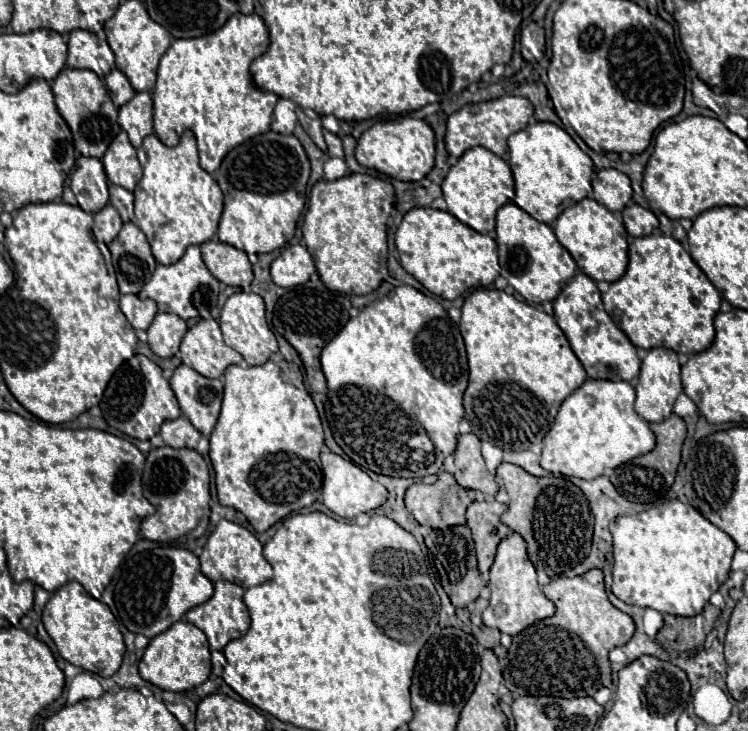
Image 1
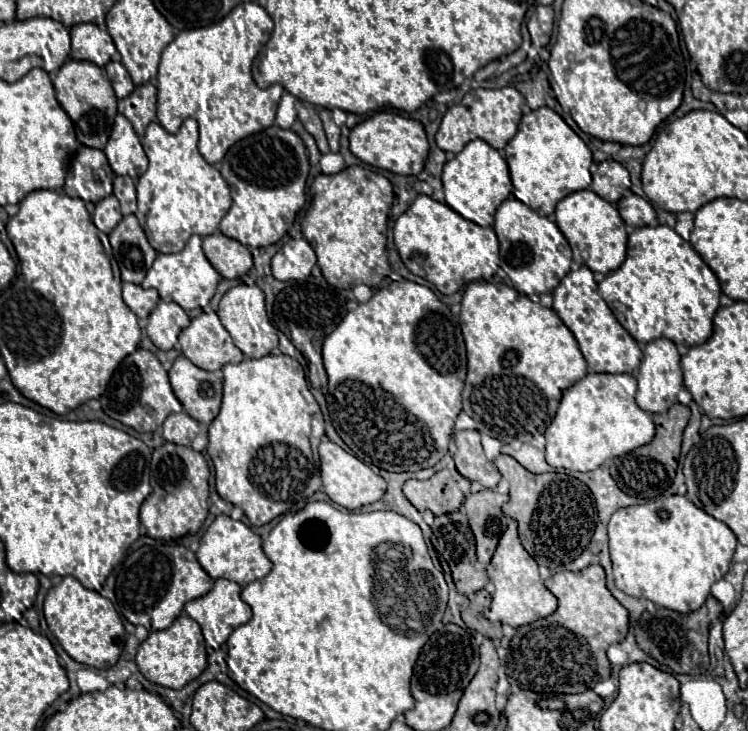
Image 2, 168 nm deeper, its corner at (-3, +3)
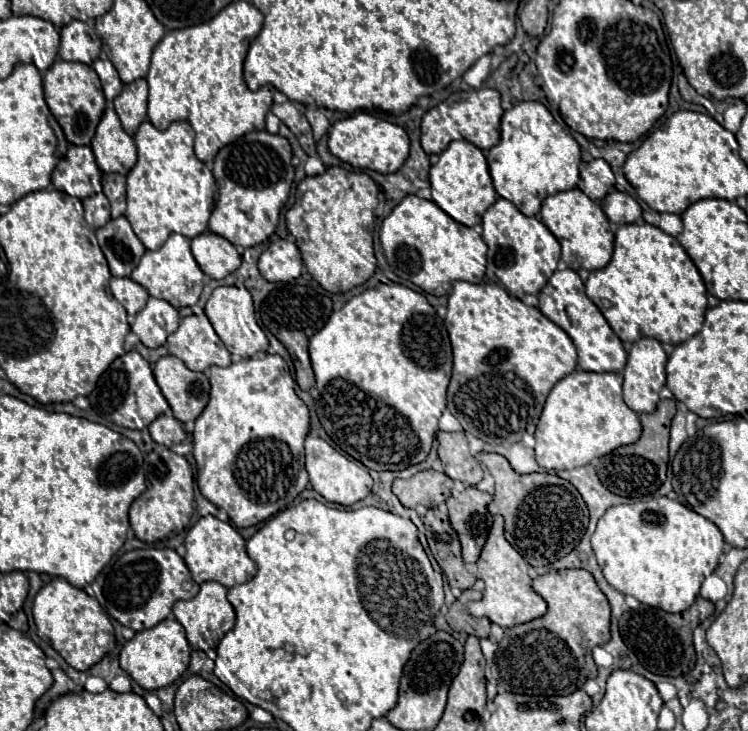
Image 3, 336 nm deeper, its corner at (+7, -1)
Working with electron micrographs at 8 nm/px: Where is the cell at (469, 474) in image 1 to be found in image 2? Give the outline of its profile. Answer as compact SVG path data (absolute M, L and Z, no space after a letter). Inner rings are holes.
M475 429L457 431L455 445L457 445L457 451L453 459L455 459L457 471L469 481L479 481L483 487L495 489L501 475L493 465L493 461L485 457L481 447L481 435Z

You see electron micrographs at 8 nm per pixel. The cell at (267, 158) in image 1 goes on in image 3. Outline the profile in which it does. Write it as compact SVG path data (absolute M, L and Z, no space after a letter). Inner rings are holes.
M267 131L247 133L247 135L239 137L237 141L225 145L217 153L215 165L213 165L213 175L215 175L215 181L219 185L219 201L217 201L217 205L211 213L209 231L217 233L217 235L225 237L227 241L231 241L233 245L241 245L241 247L255 247L255 245L267 241L275 233L275 227L279 223L281 207L289 199L291 183L293 183L293 177L295 177L295 169L291 165L291 145L289 145L289 141L281 135L271 135Z

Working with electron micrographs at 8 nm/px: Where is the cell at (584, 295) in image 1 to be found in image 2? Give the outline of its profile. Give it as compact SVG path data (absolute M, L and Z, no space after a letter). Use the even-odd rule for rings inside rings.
M581 265L577 271L569 271L567 277L553 289L553 309L561 321L571 329L579 341L581 353L595 373L633 373L641 363L641 349L637 341L619 325L607 303L597 291L593 271Z

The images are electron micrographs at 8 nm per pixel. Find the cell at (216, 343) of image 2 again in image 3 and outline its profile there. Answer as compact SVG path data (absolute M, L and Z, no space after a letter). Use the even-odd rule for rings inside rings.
M205 315L185 317L179 329L169 335L167 349L191 371L205 371L211 365L231 365L231 353L225 349L223 341L217 337Z

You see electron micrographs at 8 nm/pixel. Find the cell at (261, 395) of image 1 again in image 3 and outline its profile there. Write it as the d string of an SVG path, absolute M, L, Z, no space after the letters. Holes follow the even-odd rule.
M261 352L239 363L231 363L229 367L211 367L209 383L211 397L203 413L197 417L193 431L193 455L199 473L197 485L207 501L229 513L235 527L251 527L291 505L309 483L303 467L303 443L311 423L309 409L297 397L291 371L278 354Z

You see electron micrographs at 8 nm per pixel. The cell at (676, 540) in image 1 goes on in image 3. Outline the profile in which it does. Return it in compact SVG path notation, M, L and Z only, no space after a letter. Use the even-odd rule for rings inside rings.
M659 497L607 509L597 523L597 529L591 537L591 545L597 555L599 567L611 587L615 587L623 595L639 599L643 605L657 607L667 613L681 613L687 611L697 599L703 579L717 569L717 561L723 553L725 539L717 525L713 525L709 519L701 517L693 509L681 505L679 501Z

